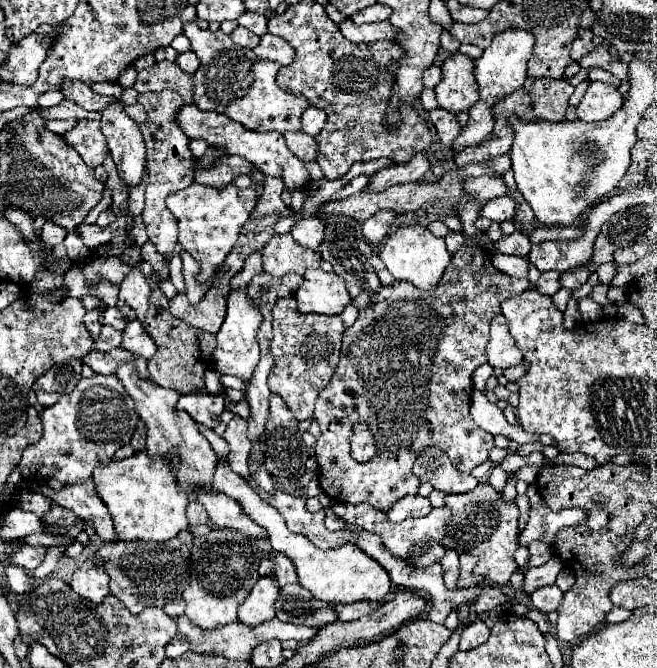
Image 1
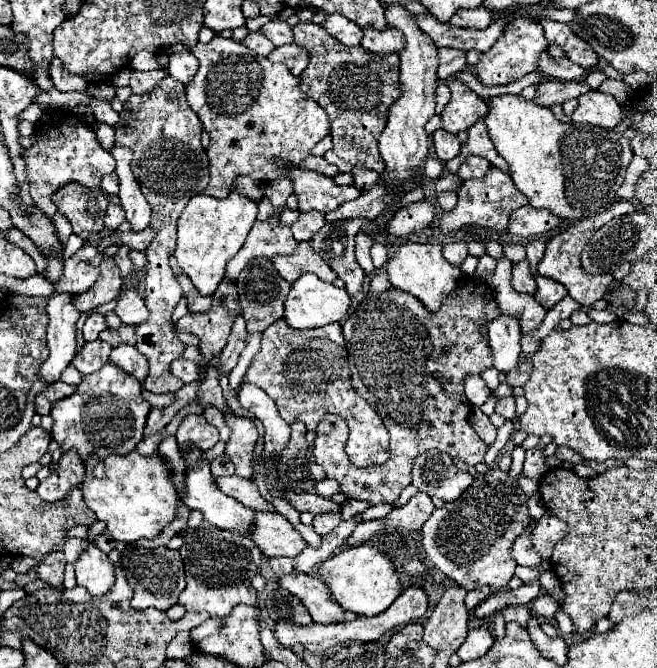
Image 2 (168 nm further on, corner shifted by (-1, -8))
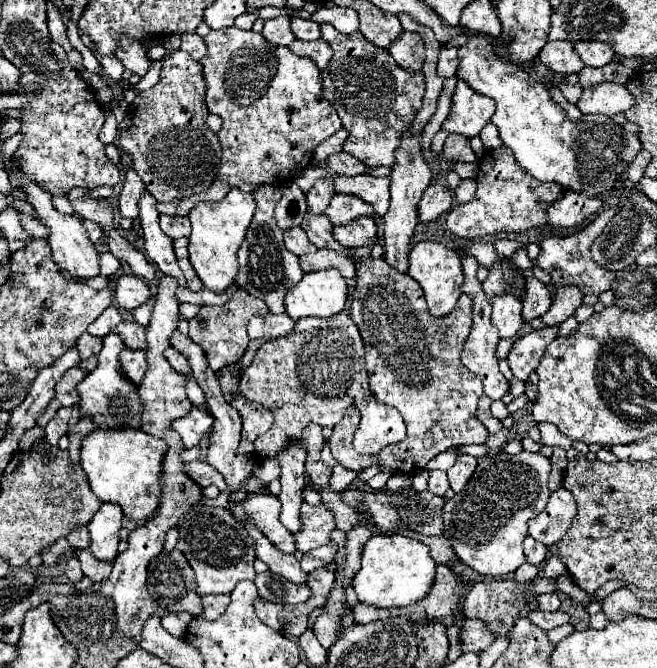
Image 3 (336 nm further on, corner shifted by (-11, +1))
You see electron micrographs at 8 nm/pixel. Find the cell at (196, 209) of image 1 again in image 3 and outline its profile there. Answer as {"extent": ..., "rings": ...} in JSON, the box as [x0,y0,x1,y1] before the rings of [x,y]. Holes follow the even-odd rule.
{"extent":[189,188,255,292],"rings":[[[231,188],[219,202],[199,202],[189,212],[191,236],[189,236],[189,260],[205,284],[213,292],[223,292],[237,276],[237,252],[247,234],[251,218],[255,214],[255,198],[247,192]]]}

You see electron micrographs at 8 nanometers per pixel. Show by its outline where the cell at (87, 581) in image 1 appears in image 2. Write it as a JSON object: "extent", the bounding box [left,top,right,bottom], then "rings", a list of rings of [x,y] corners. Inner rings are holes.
{"extent":[75,521,115,595],"rings":[[[95,521],[89,525],[89,535],[85,537],[87,547],[77,557],[75,575],[77,585],[83,585],[91,595],[105,595],[115,583],[115,565],[109,561],[109,557],[95,545],[95,539],[105,531],[105,523]]]}

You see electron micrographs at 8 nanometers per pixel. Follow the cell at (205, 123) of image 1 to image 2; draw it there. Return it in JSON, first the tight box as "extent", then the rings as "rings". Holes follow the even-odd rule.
{"extent":[287,167,361,215],"rings":[[[287,167],[287,177],[295,183],[295,195],[299,197],[299,211],[319,211],[325,215],[337,209],[341,203],[361,197],[361,191],[357,187],[337,185],[331,177],[315,171],[301,171],[299,167]]]}

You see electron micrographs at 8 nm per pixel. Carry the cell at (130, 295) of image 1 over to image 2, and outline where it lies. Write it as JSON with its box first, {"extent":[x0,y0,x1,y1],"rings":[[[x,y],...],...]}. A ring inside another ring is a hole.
{"extent":[115,289,149,325],"rings":[[[125,289],[119,299],[117,299],[117,307],[115,307],[115,313],[121,317],[123,323],[127,325],[141,325],[147,317],[149,317],[149,311],[143,303],[143,297],[133,289]]]}

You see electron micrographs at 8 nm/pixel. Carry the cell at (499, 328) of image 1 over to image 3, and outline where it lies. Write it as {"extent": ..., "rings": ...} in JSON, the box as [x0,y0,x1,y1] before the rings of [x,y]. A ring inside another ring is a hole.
{"extent":[491,294,525,338],"rings":[[[511,294],[493,298],[491,324],[499,330],[501,338],[517,338],[519,330],[525,326],[521,308],[523,308],[521,300]]]}

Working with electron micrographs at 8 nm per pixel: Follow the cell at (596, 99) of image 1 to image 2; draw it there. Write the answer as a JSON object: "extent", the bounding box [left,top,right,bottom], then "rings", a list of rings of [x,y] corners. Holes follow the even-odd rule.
{"extent":[571,91,621,129],"rings":[[[589,91],[579,97],[579,105],[571,119],[575,123],[591,123],[613,129],[621,121],[621,107],[613,95],[603,91]]]}

